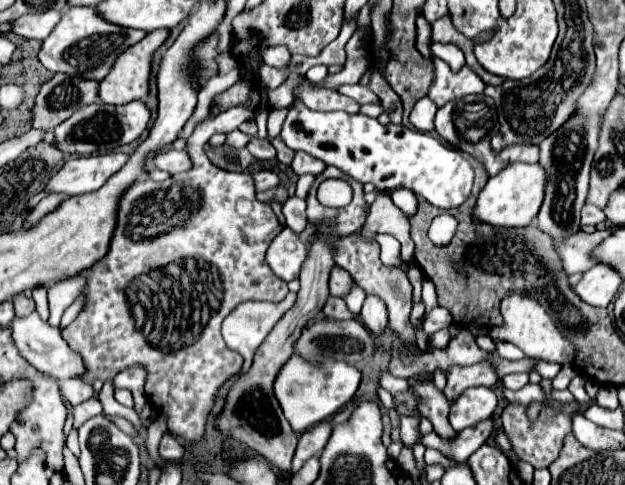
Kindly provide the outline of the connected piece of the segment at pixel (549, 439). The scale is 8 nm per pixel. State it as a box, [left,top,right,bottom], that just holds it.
[502,403,586,469]

